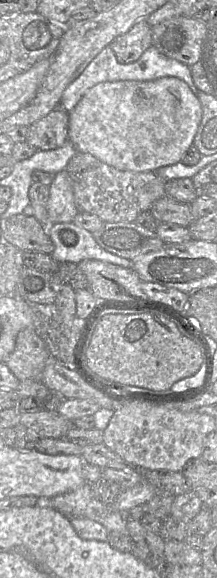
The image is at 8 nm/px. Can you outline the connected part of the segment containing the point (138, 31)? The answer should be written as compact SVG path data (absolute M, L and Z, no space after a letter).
M138 20L126 33L116 37L110 44L121 64L137 61L152 45L152 27L146 20Z

